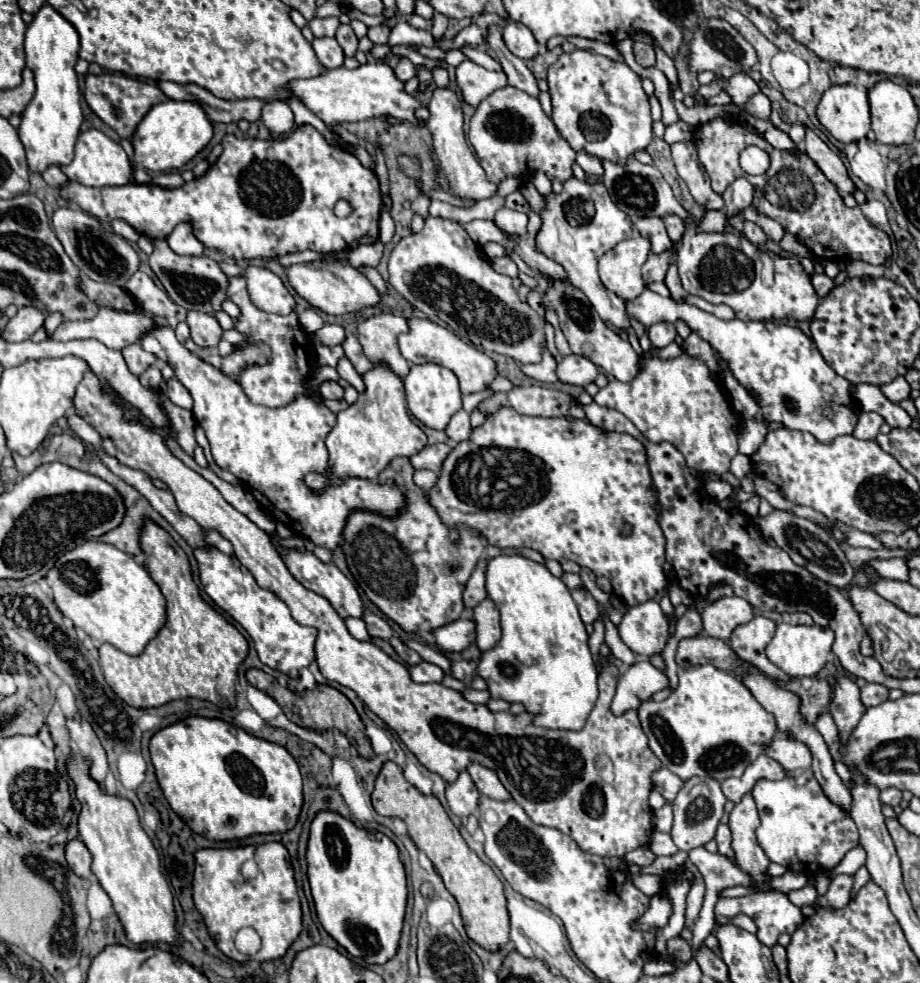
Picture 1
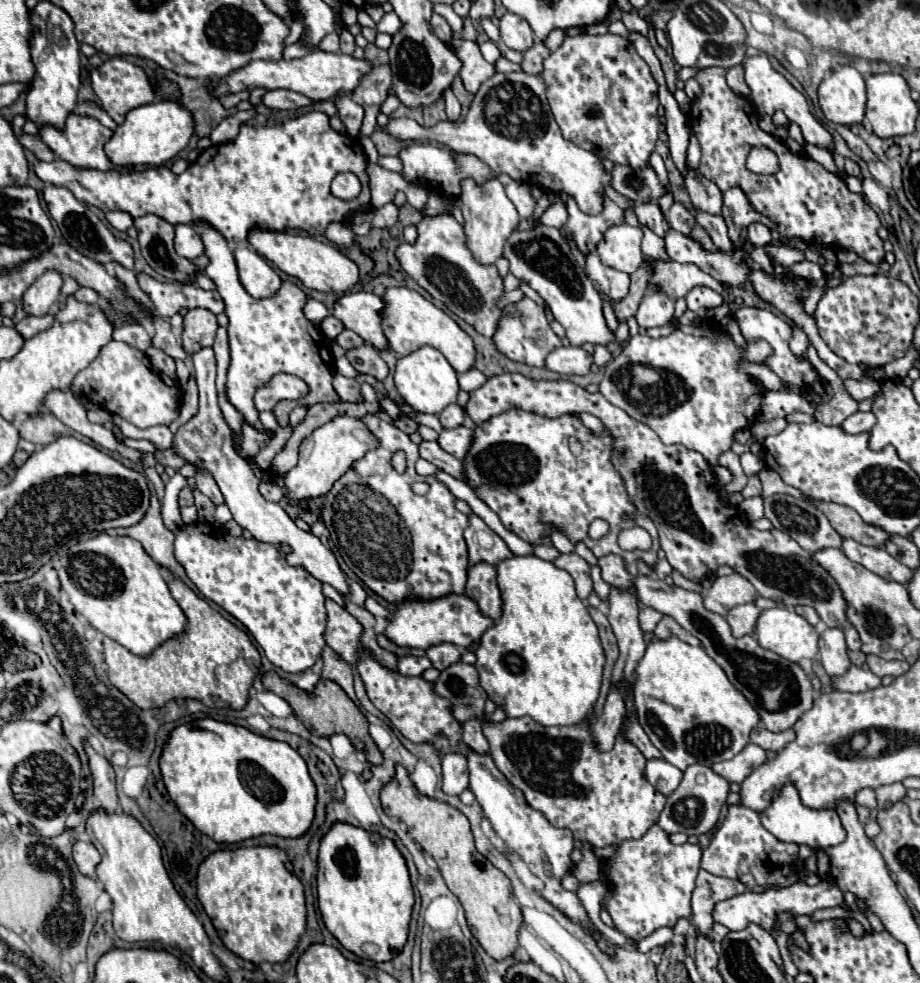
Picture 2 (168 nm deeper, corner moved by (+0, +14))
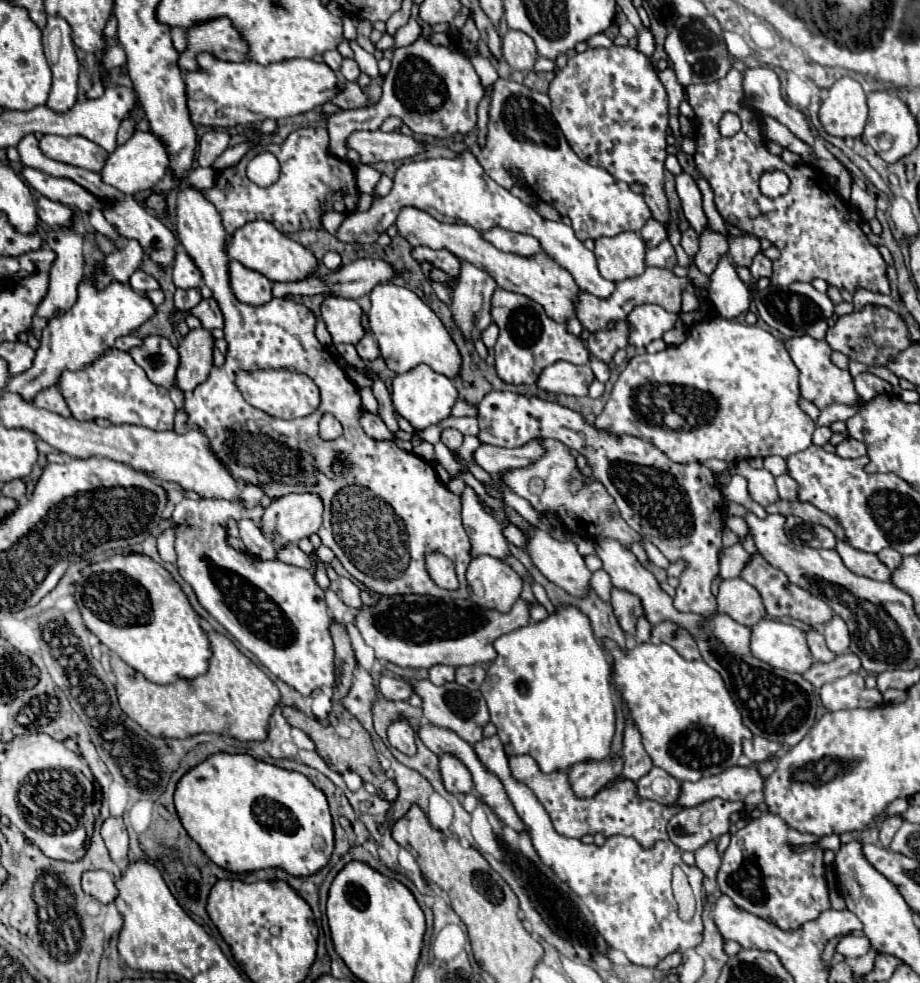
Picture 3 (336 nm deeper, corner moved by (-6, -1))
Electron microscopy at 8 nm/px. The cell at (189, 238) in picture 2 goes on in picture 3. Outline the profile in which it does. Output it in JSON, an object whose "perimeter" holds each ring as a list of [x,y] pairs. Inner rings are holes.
{"perimeter":[[[182,244],[176,248],[176,260],[174,260],[174,284],[178,288],[196,288],[202,282],[202,274],[198,272],[194,260],[186,256],[186,250]]]}

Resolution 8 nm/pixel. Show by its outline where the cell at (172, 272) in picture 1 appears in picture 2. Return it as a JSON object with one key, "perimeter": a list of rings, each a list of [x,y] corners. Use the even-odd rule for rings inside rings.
{"perimeter":[[[142,215],[134,219],[134,227],[138,229],[138,243],[142,249],[142,257],[146,263],[166,277],[168,281],[178,283],[194,283],[192,271],[196,269],[192,261],[180,257],[174,251],[174,225],[164,221],[158,215]]]}

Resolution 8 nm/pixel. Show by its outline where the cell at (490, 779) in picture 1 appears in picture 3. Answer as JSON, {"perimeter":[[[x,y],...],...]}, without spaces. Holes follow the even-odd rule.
{"perimeter":[[[416,680],[416,682],[412,682],[412,686],[414,686],[416,694],[420,694],[424,700],[422,710],[424,710],[424,718],[428,722],[456,732],[468,744],[476,744],[478,740],[484,738],[482,730],[490,722],[490,714],[488,714],[488,708],[486,708],[486,702],[484,702],[484,696],[480,694],[480,690],[472,692],[464,686],[460,686],[458,682],[434,686],[430,680]]]}

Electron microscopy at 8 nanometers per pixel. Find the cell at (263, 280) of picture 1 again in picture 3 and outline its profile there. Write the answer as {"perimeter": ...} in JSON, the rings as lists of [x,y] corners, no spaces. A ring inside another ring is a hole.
{"perimeter":[[[230,260],[230,286],[234,296],[244,304],[260,306],[274,298],[272,282],[260,272],[250,272],[250,268],[242,268],[238,260]]]}

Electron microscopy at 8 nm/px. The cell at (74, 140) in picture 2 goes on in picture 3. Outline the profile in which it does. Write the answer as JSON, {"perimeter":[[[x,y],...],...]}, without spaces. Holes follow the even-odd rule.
{"perimeter":[[[46,134],[40,140],[42,152],[58,162],[76,166],[76,168],[86,168],[92,172],[102,172],[108,152],[104,148],[98,148],[92,140],[86,140],[84,136],[54,136]]]}

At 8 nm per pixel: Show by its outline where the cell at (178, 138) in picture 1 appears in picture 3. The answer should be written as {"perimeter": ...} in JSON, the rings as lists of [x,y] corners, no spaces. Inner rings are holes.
{"perimeter":[[[136,130],[132,134],[132,138],[126,144],[120,144],[106,160],[106,166],[102,170],[102,180],[114,188],[118,188],[120,192],[126,192],[130,196],[150,190],[158,180],[162,180],[162,176],[166,174],[170,166],[170,158],[168,158],[168,148],[164,144],[164,140],[154,134],[152,130],[144,132],[144,130]]]}

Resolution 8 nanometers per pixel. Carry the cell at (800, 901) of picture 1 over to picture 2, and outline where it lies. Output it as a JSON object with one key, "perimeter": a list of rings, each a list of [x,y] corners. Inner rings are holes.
{"perimeter":[[[700,869],[696,877],[696,889],[692,893],[692,923],[696,931],[708,933],[712,927],[712,909],[718,901],[734,897],[736,893],[744,893],[744,885],[740,881],[732,881],[726,877],[716,877],[704,869]]]}

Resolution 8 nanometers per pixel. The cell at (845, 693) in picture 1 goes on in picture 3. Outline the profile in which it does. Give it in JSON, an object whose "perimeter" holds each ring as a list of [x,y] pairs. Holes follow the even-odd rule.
{"perimeter":[[[834,616],[826,626],[824,626],[824,636],[826,636],[826,644],[828,648],[840,656],[844,652],[848,652],[850,648],[850,634],[848,628],[844,624],[844,620],[840,616]]]}

